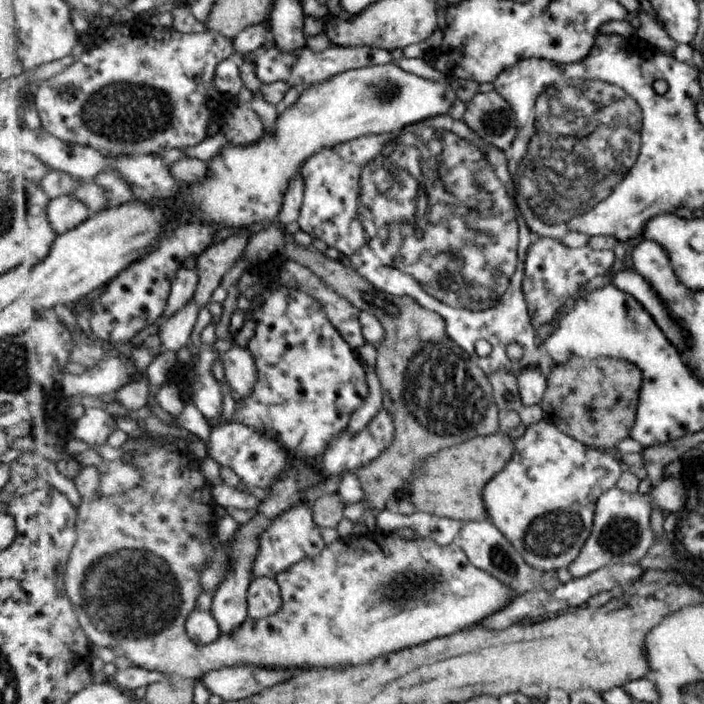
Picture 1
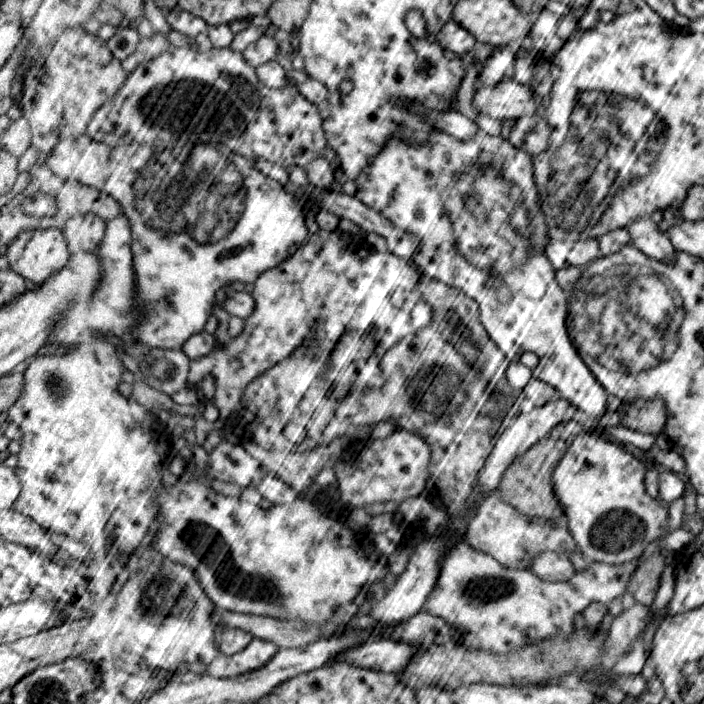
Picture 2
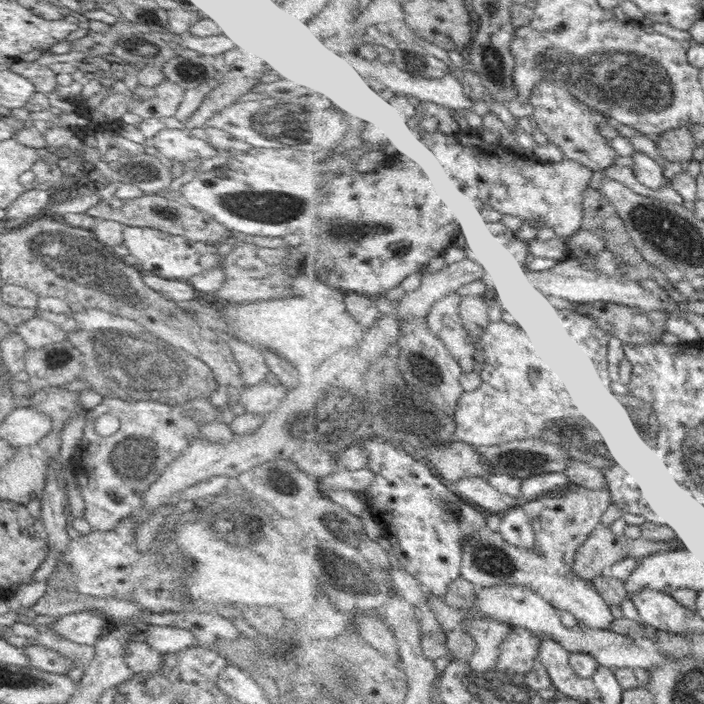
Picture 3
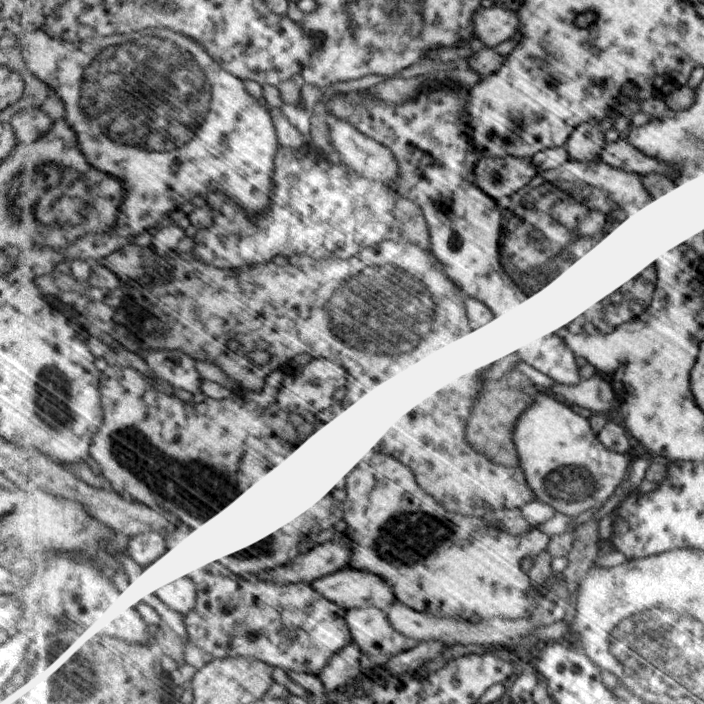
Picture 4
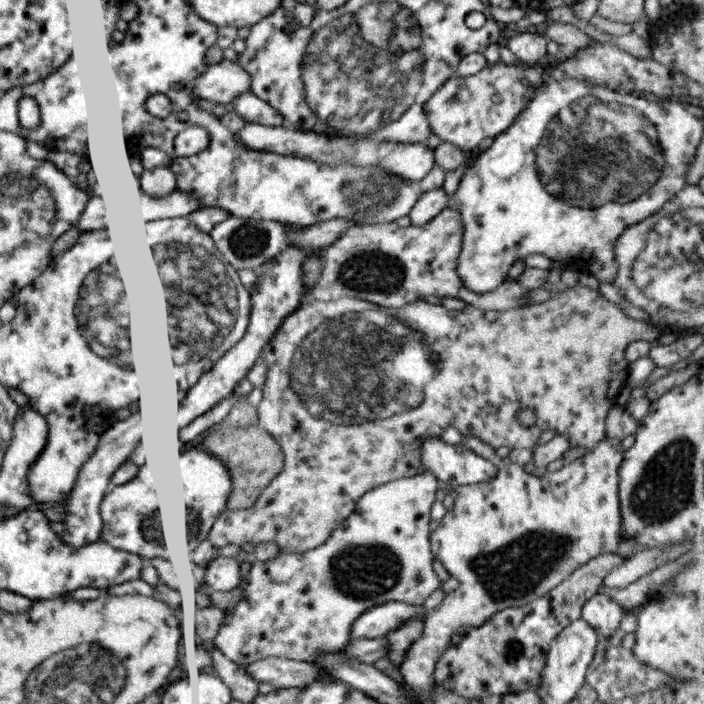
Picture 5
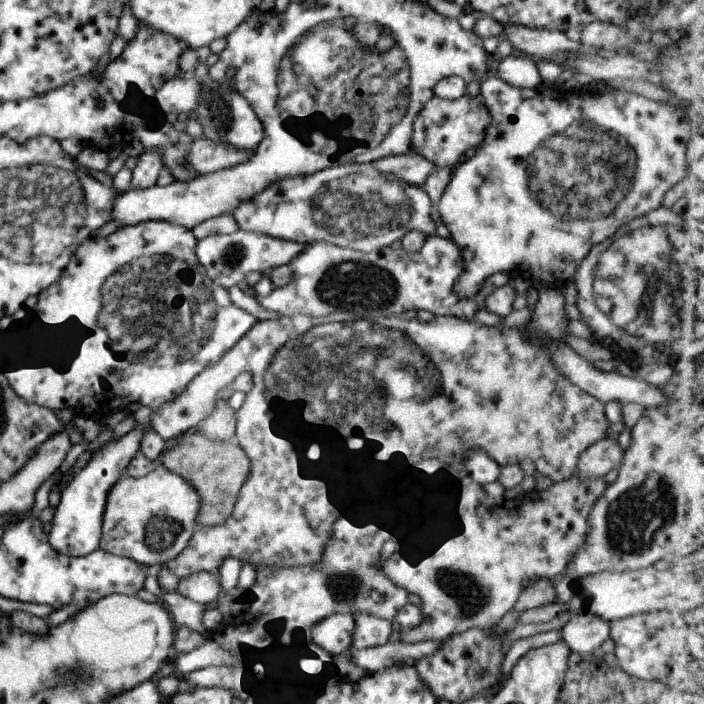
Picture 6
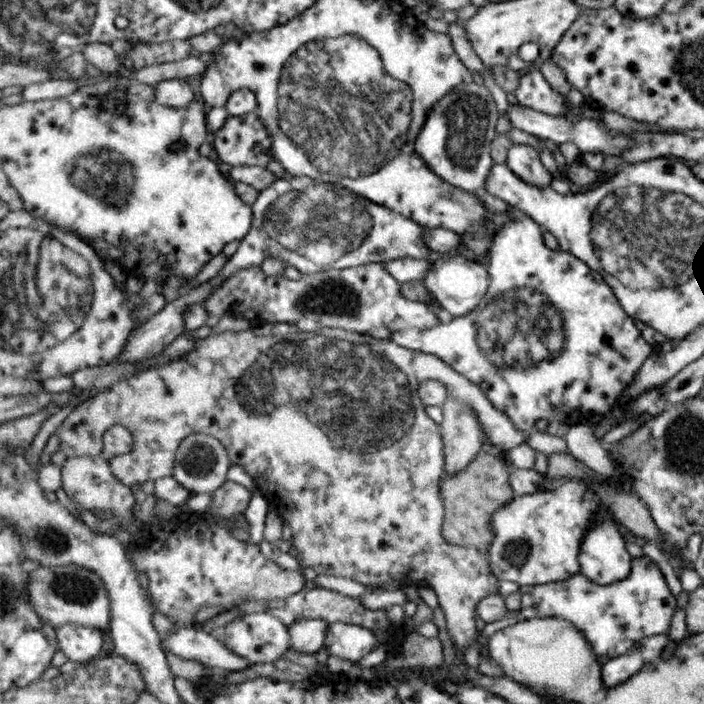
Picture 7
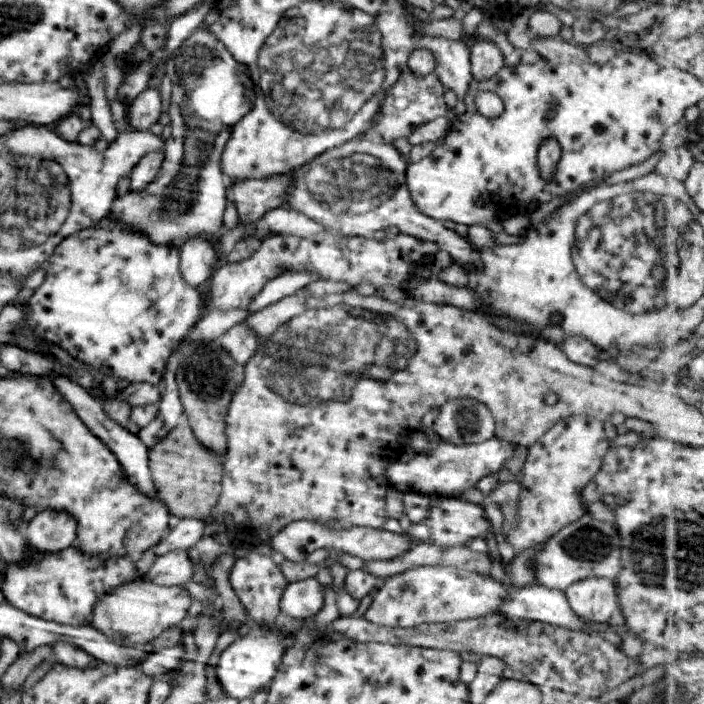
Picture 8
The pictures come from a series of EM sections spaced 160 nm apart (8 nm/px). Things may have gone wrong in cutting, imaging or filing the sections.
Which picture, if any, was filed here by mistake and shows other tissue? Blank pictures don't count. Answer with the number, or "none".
3

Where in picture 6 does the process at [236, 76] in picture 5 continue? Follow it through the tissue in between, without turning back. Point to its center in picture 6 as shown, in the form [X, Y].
[177, 95]

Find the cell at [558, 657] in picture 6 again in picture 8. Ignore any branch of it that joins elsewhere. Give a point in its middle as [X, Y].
[512, 703]

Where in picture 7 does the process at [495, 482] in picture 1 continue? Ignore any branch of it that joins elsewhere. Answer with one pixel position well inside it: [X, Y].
[538, 540]

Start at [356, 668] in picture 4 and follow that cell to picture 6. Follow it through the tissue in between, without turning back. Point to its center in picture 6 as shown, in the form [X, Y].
[467, 562]

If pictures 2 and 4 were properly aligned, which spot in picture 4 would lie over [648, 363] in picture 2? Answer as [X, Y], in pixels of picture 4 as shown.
[611, 321]

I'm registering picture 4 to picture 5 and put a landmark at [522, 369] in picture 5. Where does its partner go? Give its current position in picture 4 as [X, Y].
[222, 313]

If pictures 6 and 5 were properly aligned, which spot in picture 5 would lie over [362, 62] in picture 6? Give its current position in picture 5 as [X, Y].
[384, 47]

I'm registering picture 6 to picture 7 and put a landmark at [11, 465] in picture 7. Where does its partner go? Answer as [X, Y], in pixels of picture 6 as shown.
[665, 459]

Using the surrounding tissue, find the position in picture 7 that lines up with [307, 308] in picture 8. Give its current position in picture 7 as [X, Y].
[356, 347]

